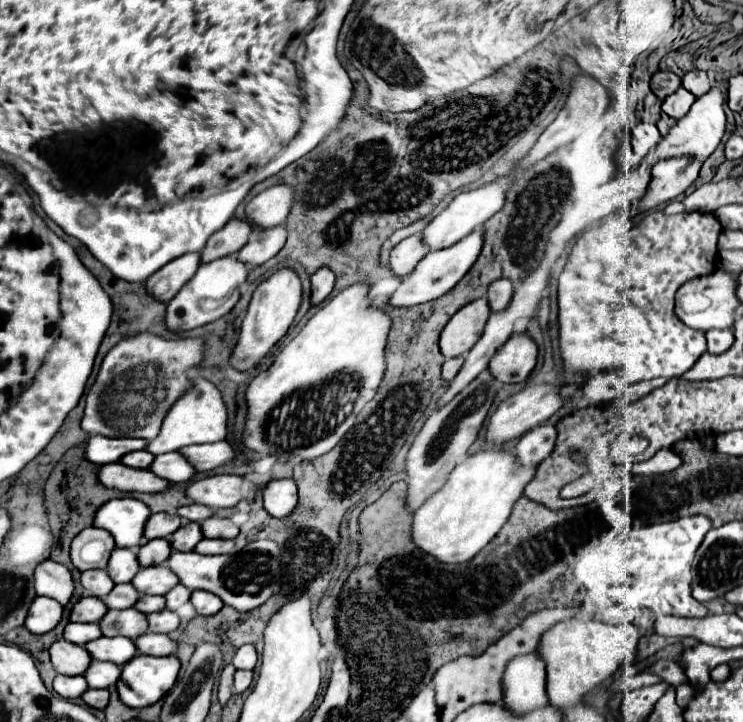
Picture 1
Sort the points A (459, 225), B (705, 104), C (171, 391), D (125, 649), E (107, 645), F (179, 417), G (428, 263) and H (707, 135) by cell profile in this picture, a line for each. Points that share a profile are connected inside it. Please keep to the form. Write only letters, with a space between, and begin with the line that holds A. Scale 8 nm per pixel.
A
B H
C
D E
F
G

